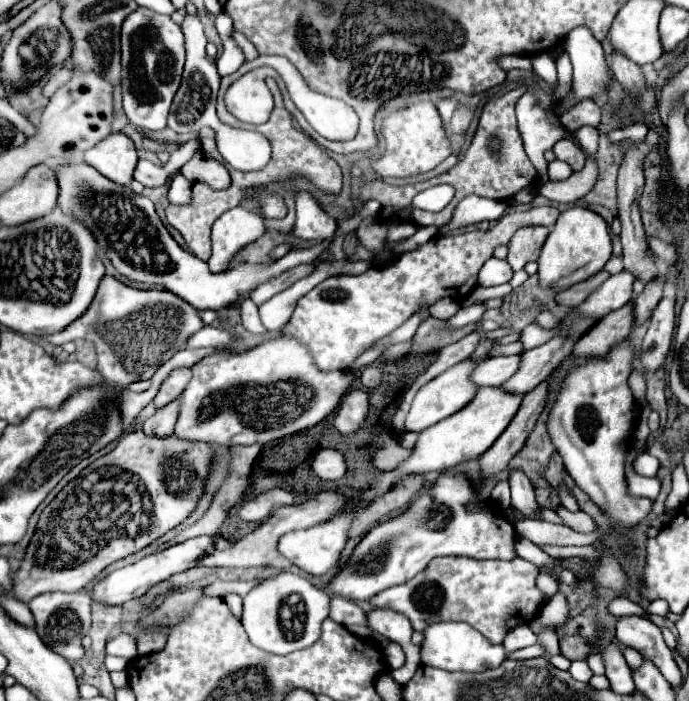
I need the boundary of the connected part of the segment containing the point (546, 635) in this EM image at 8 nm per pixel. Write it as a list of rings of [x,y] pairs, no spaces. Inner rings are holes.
[[[553,630],[541,632],[541,634],[539,634],[539,642],[547,648],[547,656],[559,654],[559,640],[557,640],[557,634],[555,634]]]

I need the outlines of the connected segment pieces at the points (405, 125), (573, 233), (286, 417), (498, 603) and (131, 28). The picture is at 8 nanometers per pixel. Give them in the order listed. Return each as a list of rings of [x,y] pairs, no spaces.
[[[415,102],[403,108],[397,108],[393,112],[389,112],[383,118],[381,124],[381,132],[385,138],[385,154],[371,162],[373,170],[379,176],[393,176],[393,178],[403,178],[409,174],[423,174],[429,172],[433,168],[437,168],[451,152],[451,144],[449,138],[445,134],[441,116],[435,108],[433,102]]]
[[[573,206],[559,214],[551,234],[547,236],[541,256],[539,256],[539,280],[543,288],[569,288],[583,282],[603,270],[611,258],[611,236],[605,220],[581,206]]]
[[[277,334],[275,338],[261,342],[259,346],[241,354],[217,350],[213,356],[199,360],[191,370],[193,378],[183,392],[175,432],[183,440],[201,440],[215,446],[249,446],[257,442],[267,444],[271,440],[311,428],[337,408],[341,396],[355,380],[355,374],[351,370],[321,372],[313,364],[313,356],[309,356],[305,344],[285,334]]]
[[[437,556],[429,562],[425,572],[419,572],[413,580],[407,580],[405,584],[387,588],[385,592],[379,592],[371,598],[371,604],[377,608],[391,608],[395,612],[405,614],[413,630],[425,630],[433,622],[467,622],[475,630],[479,630],[487,640],[493,644],[503,644],[509,630],[521,624],[529,624],[537,612],[545,604],[545,594],[537,588],[537,574],[539,566],[533,562],[527,562],[517,556],[517,560],[473,560],[465,556]]]
[[[147,8],[131,12],[121,28],[121,92],[123,110],[133,126],[147,130],[163,130],[167,126],[173,96],[181,84],[185,46],[181,28],[163,14]]]

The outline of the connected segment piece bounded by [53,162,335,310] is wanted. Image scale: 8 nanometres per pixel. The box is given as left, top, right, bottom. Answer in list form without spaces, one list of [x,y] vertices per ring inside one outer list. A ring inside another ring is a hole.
[[[85,162],[55,166],[53,170],[59,184],[57,206],[93,232],[99,248],[105,250],[105,254],[111,258],[111,264],[117,268],[119,274],[123,274],[133,282],[163,286],[165,290],[183,298],[197,310],[229,308],[231,304],[237,302],[239,296],[249,294],[259,284],[281,274],[283,270],[311,262],[311,254],[321,254],[335,239],[325,240],[309,250],[291,250],[281,260],[275,260],[267,266],[241,264],[225,272],[213,274],[207,262],[179,248],[179,244],[171,238],[171,234],[163,226],[163,222],[157,218],[157,212],[149,198],[135,194],[129,186],[113,184],[109,178],[101,176],[101,172],[93,170]]]

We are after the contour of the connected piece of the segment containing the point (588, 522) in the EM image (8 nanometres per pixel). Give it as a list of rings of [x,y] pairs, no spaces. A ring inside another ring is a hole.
[[[559,506],[557,508],[557,514],[573,528],[573,530],[577,530],[577,532],[591,532],[591,530],[595,530],[597,528],[597,524],[591,520],[591,516],[587,516],[585,512],[569,512],[567,508],[563,508],[563,506]]]

